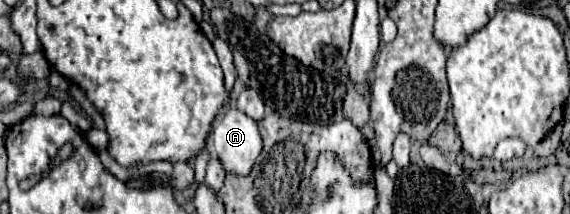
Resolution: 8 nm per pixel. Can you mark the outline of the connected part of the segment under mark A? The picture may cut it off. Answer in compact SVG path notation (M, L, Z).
M228 109L224 113L224 119L214 127L212 145L214 145L214 153L218 155L218 159L222 161L226 171L236 173L236 175L248 175L256 157L262 151L262 135L252 117L248 117L240 109Z

